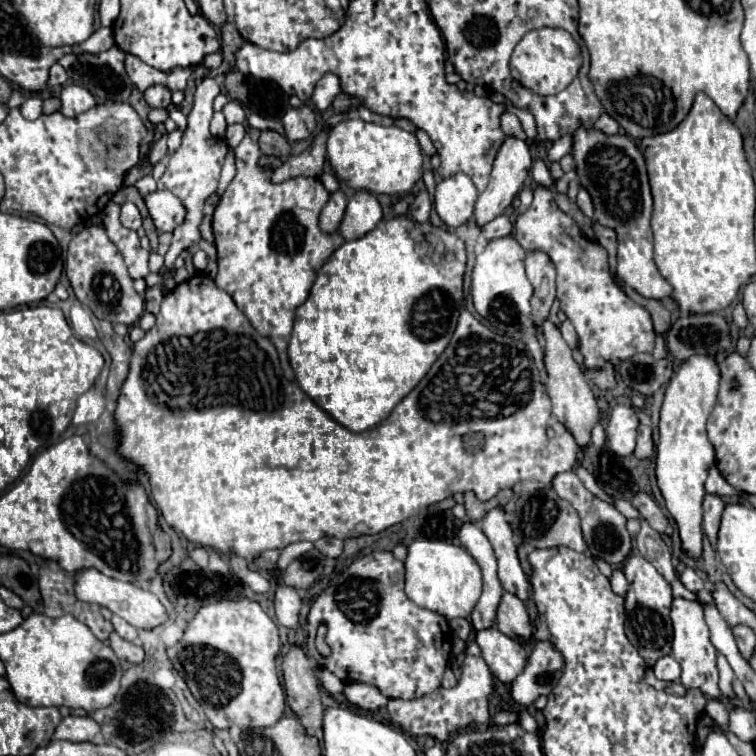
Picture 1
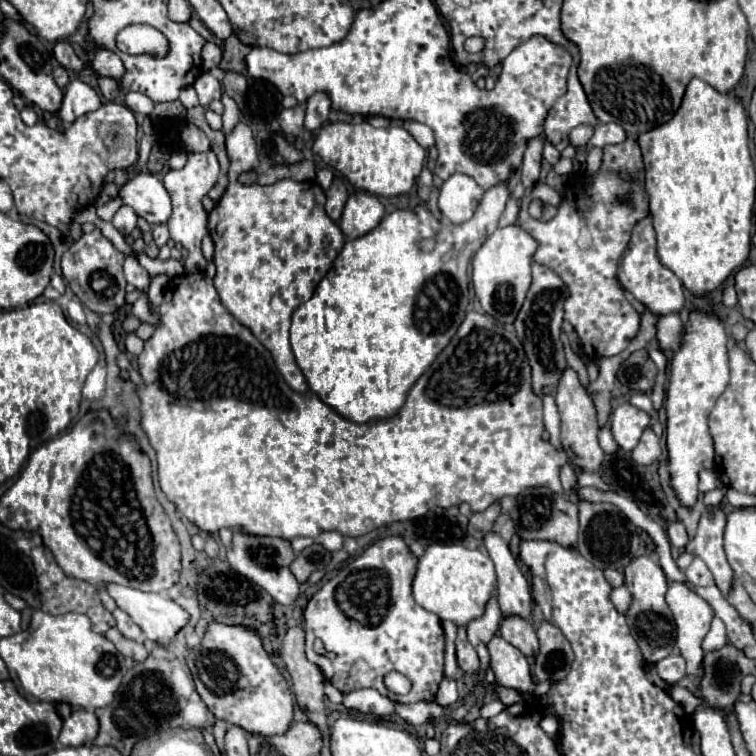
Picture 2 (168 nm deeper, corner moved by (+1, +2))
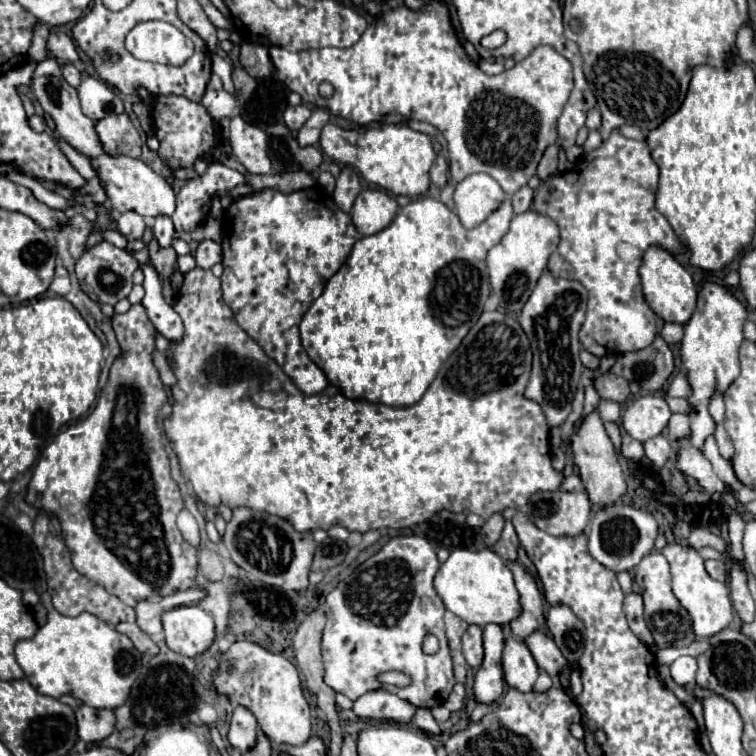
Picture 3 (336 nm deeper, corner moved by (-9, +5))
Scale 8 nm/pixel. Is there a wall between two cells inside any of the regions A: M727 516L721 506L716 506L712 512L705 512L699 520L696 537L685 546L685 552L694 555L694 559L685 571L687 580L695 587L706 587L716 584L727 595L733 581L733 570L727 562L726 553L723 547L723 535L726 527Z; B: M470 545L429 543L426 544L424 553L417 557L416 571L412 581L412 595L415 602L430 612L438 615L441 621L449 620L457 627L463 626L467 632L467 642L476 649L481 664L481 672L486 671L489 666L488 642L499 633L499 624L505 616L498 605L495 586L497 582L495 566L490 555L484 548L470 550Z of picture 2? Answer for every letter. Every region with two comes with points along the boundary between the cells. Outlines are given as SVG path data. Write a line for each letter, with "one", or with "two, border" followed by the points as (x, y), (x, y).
A: two, border (694, 555), (697, 555), (705, 564), (715, 583)
B: two, border (494, 595), (485, 602), (482, 613), (464, 626)

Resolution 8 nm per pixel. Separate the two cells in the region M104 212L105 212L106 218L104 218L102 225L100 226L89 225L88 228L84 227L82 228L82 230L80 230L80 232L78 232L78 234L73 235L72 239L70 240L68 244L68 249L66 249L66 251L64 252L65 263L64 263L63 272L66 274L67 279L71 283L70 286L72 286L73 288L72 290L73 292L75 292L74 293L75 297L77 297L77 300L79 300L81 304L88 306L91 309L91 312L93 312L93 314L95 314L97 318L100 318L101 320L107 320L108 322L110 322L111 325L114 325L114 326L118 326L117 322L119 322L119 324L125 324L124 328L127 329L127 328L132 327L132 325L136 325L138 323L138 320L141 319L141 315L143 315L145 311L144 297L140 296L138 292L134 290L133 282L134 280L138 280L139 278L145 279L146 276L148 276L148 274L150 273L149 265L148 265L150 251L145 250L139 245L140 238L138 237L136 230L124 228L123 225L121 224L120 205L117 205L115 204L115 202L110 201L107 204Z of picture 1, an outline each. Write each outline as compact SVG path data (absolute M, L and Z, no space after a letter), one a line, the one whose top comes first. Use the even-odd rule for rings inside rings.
M110 201L105 208L102 226L106 230L107 237L119 250L128 268L131 279L145 279L149 272L149 250L139 245L140 238L136 230L124 228L120 222L120 205Z
M89 225L73 235L64 252L64 273L71 283L72 290L81 304L88 306L91 312L111 325L125 324L125 329L136 325L145 311L144 297L133 288L134 280L128 274L128 268L117 246L109 240L102 225Z

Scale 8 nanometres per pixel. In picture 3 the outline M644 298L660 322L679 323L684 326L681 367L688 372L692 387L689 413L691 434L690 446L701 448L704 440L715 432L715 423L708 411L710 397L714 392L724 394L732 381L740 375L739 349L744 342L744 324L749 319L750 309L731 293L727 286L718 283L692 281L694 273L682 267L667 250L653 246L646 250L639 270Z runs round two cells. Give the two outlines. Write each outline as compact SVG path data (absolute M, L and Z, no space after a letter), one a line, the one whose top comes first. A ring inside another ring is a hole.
M653 246L646 250L639 270L644 298L660 322L679 323L684 326L694 314L697 306L698 283L694 285L694 273L682 267L667 250Z
M700 281L697 292L697 306L694 314L684 325L681 367L688 372L688 382L692 387L689 413L691 434L690 446L701 448L704 440L715 432L715 423L708 411L710 397L714 392L724 394L732 381L740 375L739 349L744 342L744 324L749 319L750 309L742 304L727 286Z

